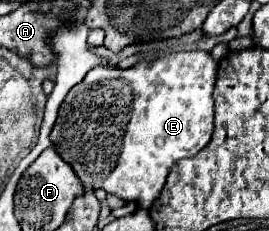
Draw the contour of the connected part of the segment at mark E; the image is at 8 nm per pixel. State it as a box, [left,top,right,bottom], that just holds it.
[51,52,217,208]

